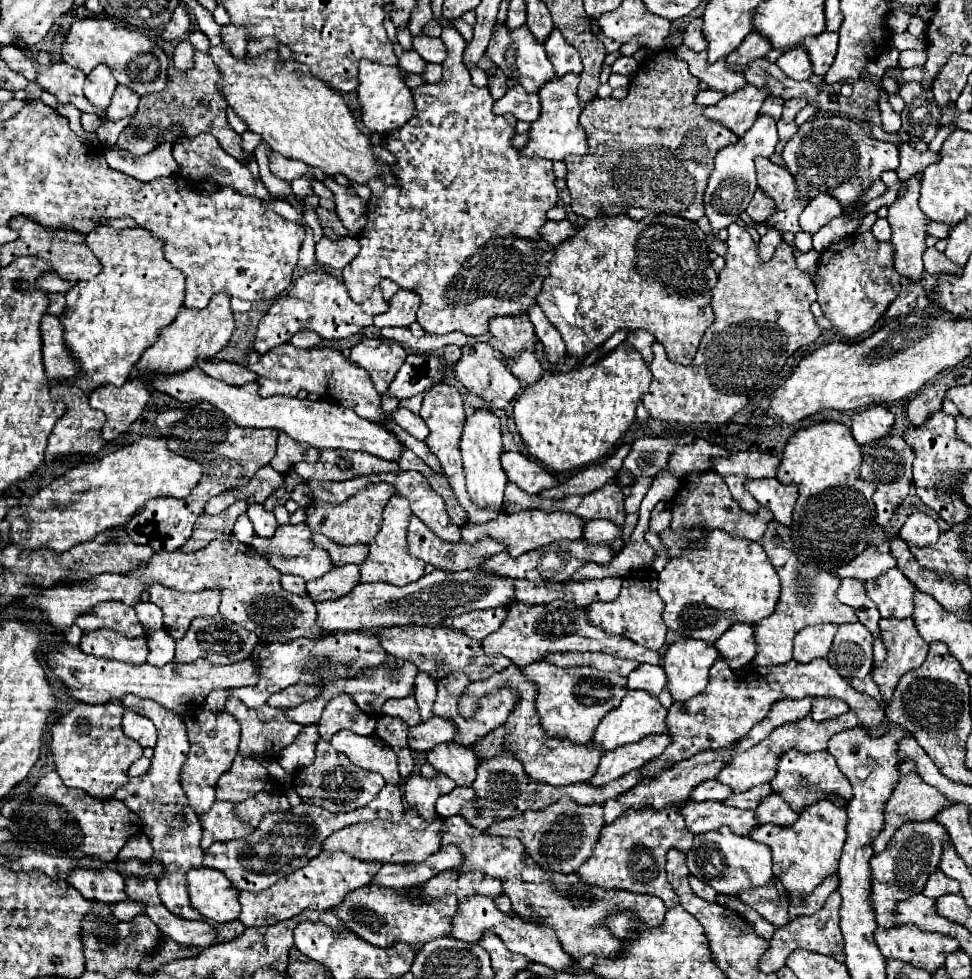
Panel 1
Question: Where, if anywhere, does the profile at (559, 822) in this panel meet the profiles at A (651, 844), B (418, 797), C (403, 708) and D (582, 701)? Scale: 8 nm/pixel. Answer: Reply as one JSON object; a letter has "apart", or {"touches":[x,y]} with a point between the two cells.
{"A":{"touches":[592,849]},"B":"apart","C":"apart","D":"apart"}

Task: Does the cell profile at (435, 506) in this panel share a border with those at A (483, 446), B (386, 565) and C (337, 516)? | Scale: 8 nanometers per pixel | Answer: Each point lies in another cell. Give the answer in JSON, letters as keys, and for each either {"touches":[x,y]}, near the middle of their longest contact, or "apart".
{"A":"apart","B":{"touches":[405,499]},"C":{"touches":[385,482]}}

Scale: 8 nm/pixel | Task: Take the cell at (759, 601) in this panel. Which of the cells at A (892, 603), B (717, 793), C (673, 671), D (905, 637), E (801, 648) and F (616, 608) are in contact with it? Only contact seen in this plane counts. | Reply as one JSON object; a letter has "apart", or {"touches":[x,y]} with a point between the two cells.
{"A":"apart","B":"apart","C":{"touches":[698,639]},"D":"apart","E":"apart","F":{"touches":[663,602]}}

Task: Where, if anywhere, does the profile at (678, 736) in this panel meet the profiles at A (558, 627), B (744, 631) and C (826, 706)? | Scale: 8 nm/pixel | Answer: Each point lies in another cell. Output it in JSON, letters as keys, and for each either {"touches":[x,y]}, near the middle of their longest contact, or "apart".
{"A":"apart","B":{"touches":[726,664]},"C":{"touches":[836,698]}}

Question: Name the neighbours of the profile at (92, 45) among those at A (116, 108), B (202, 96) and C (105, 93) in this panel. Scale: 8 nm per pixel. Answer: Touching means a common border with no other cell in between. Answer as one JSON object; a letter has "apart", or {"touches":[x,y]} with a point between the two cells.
{"A":{"touches":[130,89]},"B":{"touches":[165,85]},"C":{"touches":[108,67]}}

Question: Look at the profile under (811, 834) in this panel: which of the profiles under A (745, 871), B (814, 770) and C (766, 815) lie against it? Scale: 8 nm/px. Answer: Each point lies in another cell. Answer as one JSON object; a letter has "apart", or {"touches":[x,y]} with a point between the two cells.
{"A":{"touches":[770,851]},"B":{"touches":[815,803]},"C":{"touches":[779,824]}}

